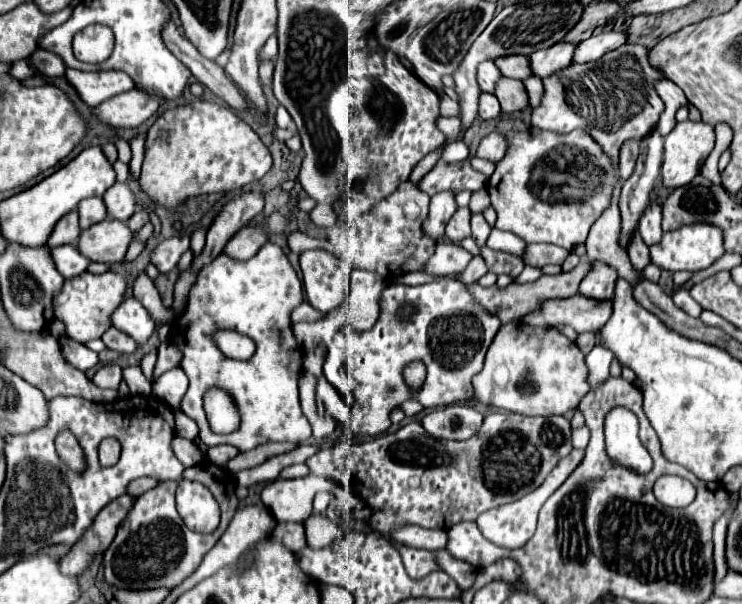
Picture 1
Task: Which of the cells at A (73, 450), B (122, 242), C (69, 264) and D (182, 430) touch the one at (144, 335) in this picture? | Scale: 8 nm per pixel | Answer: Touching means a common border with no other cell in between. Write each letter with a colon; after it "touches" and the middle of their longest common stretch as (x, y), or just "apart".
A: apart
B: apart
C: apart
D: apart

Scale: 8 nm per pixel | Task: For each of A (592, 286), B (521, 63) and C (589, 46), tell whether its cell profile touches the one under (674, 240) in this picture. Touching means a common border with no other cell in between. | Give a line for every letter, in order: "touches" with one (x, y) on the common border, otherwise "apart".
A: apart
B: apart
C: apart

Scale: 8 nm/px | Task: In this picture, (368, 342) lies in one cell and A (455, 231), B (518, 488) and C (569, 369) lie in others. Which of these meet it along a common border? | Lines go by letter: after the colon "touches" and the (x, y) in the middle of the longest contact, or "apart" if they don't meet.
A: apart
B: touches (375, 436)
C: touches (483, 363)

